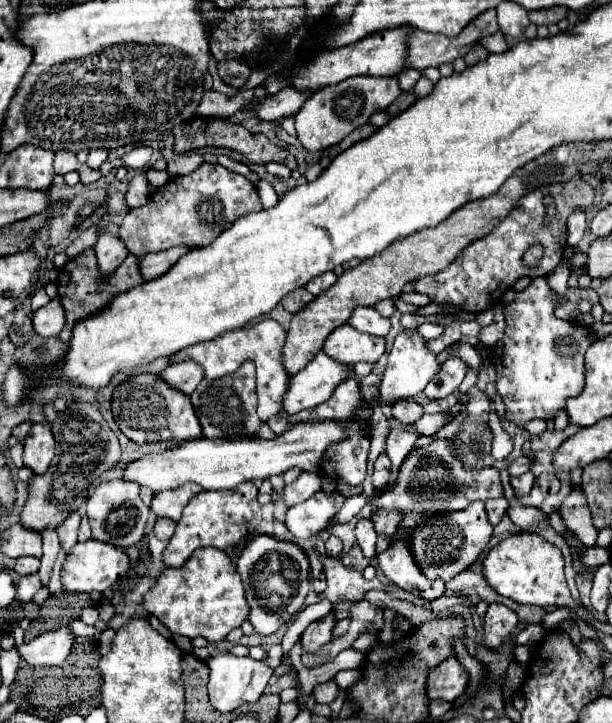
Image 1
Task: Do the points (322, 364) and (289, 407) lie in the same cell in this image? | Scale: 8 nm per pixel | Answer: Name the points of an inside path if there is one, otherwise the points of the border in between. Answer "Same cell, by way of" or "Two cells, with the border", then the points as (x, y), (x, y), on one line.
Same cell, by way of (292, 403)

